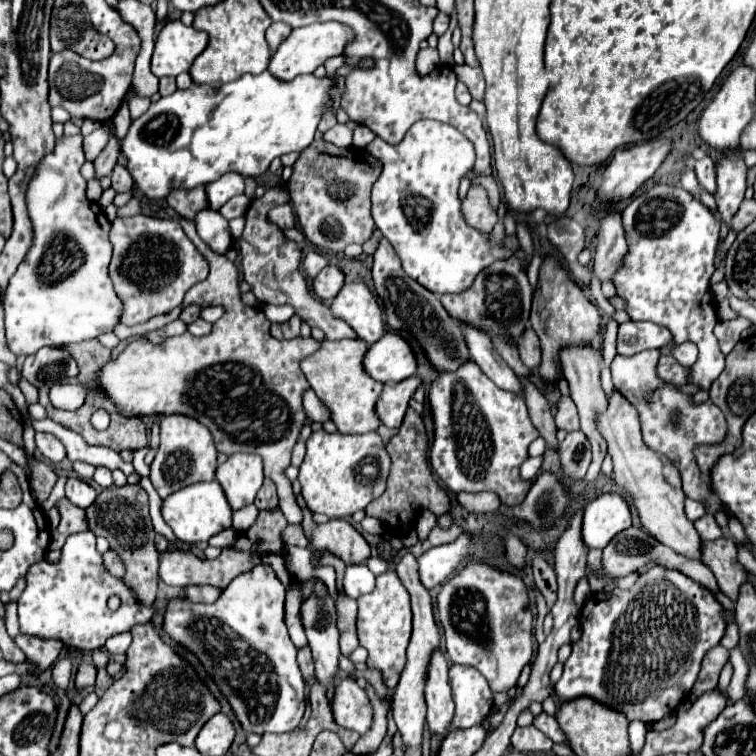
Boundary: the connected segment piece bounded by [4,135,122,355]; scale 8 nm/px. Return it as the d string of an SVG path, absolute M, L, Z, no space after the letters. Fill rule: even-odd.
M64 135L56 139L54 149L42 157L28 183L26 207L34 229L32 247L10 279L4 301L6 339L10 351L16 355L32 355L40 347L58 347L96 339L102 333L114 331L122 317L122 299L114 293L114 285L108 275L112 257L112 245L108 239L110 221L102 207L86 197L86 179L80 173L84 161L82 135ZM56 231L74 238L76 249L84 253L84 265L62 280L42 281L38 265L42 261L42 253L50 247L52 233Z

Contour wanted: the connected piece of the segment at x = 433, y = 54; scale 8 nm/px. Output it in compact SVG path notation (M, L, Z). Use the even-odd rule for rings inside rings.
M422 49L416 57L416 69L418 69L418 75L424 75L424 73L430 73L436 65L440 63L440 57L438 57L438 51L436 49Z

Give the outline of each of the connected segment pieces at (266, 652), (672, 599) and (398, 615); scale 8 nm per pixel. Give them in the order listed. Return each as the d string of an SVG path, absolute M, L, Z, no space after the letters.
M258 565L248 573L238 575L232 583L222 591L218 601L206 603L192 603L188 599L170 599L164 609L164 625L162 631L176 641L178 645L186 647L204 667L208 677L218 685L222 695L228 699L238 723L246 733L286 733L294 731L304 715L306 709L306 693L304 693L304 679L298 669L298 649L290 641L288 629L282 621L284 617L284 595L286 589L274 575L268 565Z
M654 565L638 577L630 591L612 589L604 597L592 597L582 607L582 637L572 645L572 653L564 663L564 673L554 685L554 691L562 701L590 697L618 713L624 713L628 721L640 719L642 723L656 723L664 715L672 713L690 693L698 677L702 657L710 647L720 643L724 627L722 605L706 587L678 571L666 571Z
M394 569L376 577L376 587L372 593L358 597L358 641L368 651L368 667L378 669L384 675L388 687L396 687L398 677L406 663L406 647L412 633L412 613L410 595L400 583Z

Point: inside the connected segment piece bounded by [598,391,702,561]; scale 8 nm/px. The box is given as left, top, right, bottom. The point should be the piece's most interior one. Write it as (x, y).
(653, 481)

